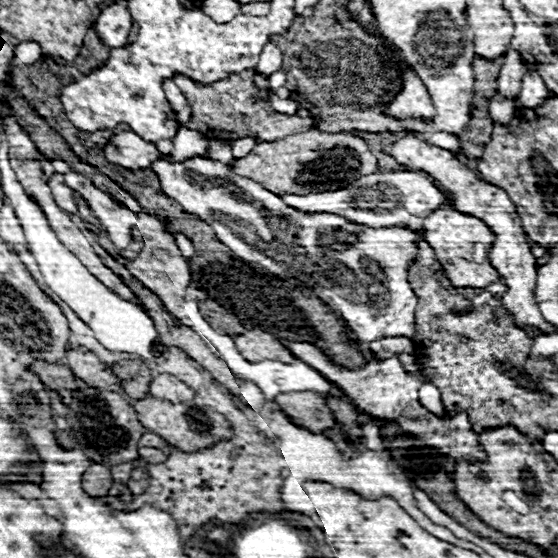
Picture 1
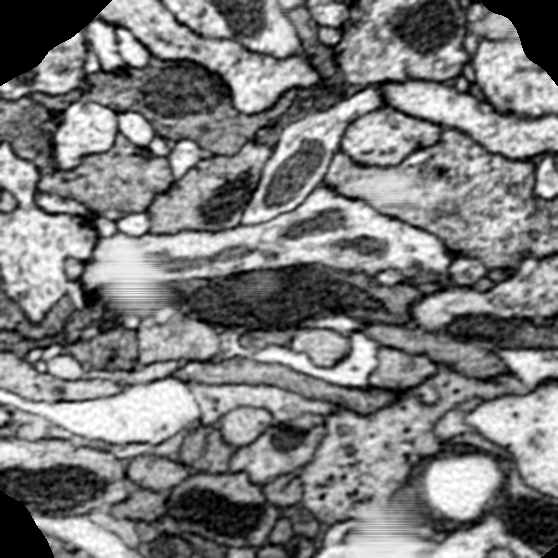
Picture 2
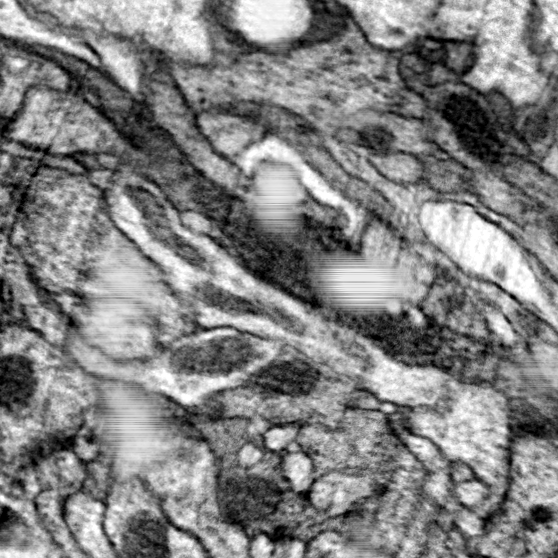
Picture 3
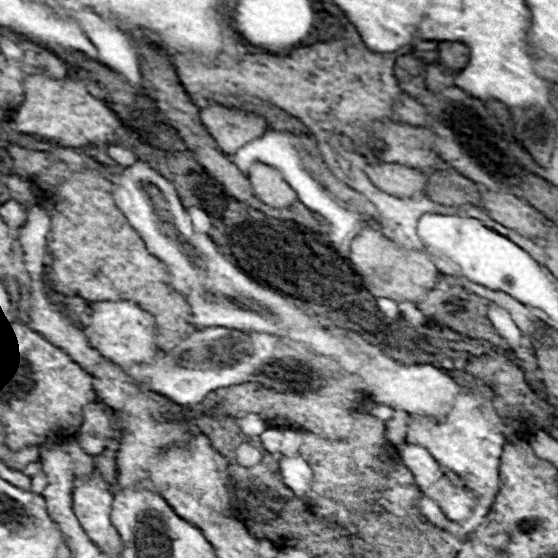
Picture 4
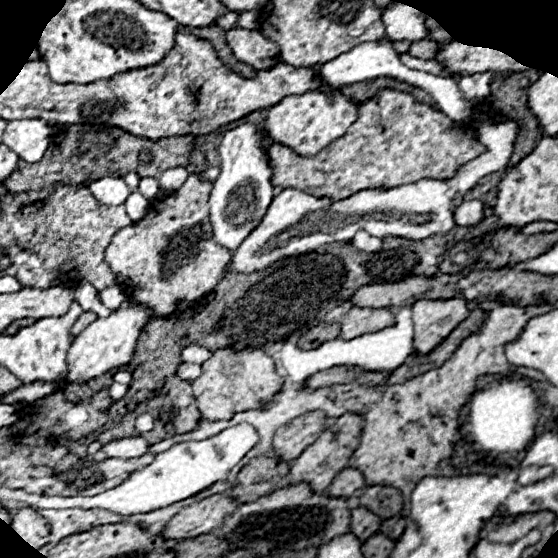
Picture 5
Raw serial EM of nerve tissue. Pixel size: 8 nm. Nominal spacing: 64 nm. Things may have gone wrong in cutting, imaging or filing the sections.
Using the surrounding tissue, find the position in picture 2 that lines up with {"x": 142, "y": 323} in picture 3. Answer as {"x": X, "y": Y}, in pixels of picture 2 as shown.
{"x": 359, "y": 158}

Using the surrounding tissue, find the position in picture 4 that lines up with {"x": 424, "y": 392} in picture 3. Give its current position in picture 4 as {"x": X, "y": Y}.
{"x": 422, "y": 395}

